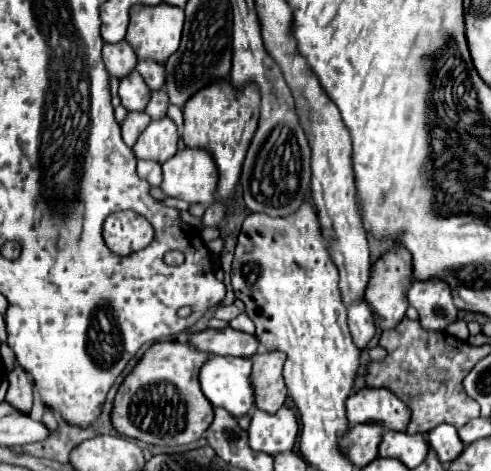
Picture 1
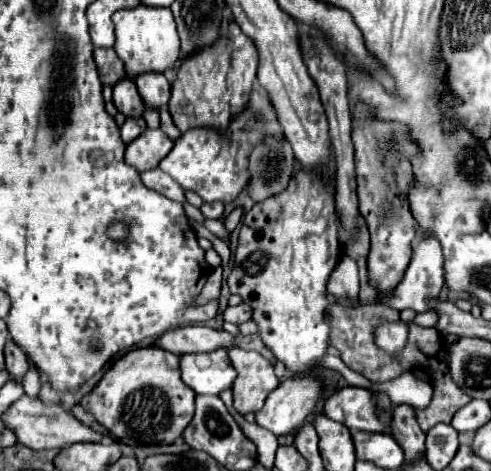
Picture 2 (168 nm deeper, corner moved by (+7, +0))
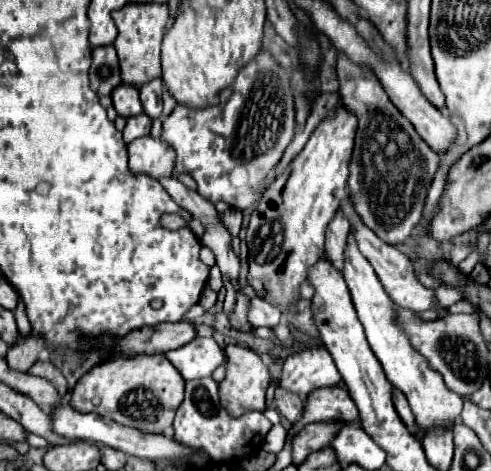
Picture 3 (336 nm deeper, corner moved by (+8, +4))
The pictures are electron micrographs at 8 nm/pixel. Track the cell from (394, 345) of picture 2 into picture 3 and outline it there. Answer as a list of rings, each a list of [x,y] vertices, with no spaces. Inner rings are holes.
[[[352,230],[348,234],[348,250],[346,250],[344,258],[346,258],[344,260],[344,280],[350,288],[358,318],[366,330],[368,344],[370,344],[372,352],[376,354],[376,358],[380,360],[384,374],[388,376],[392,386],[406,394],[412,414],[416,418],[416,426],[418,426],[418,432],[414,436],[422,440],[430,428],[452,428],[454,420],[462,412],[462,398],[456,392],[448,390],[442,376],[438,372],[434,372],[428,366],[428,362],[424,358],[420,358],[420,354],[414,352],[406,334],[398,328],[396,304],[384,292],[370,262],[364,258],[364,254],[360,254],[360,250],[356,250],[356,238],[352,238]]]

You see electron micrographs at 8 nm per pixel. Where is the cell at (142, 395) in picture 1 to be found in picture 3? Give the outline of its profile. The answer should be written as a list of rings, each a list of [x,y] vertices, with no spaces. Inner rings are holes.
[[[114,356],[86,372],[72,390],[72,408],[80,412],[96,412],[122,426],[132,426],[142,432],[162,434],[172,426],[174,414],[184,398],[184,378],[162,356]]]

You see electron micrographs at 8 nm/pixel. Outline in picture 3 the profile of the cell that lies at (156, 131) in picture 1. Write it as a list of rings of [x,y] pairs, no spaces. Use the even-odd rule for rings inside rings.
[[[152,136],[138,138],[128,144],[128,168],[134,174],[148,174],[150,178],[164,178],[174,174],[174,150],[168,148],[162,140]]]

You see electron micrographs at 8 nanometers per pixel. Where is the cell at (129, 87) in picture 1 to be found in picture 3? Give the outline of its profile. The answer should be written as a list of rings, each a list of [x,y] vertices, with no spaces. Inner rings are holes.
[[[120,84],[116,90],[112,90],[112,102],[118,112],[118,116],[130,118],[134,114],[142,114],[142,104],[138,98],[138,88],[130,84]]]

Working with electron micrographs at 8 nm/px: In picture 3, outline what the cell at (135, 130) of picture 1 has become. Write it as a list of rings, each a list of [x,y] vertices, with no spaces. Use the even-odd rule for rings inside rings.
[[[146,114],[130,116],[128,122],[126,122],[126,128],[124,128],[124,142],[130,144],[136,138],[148,136],[150,134],[150,126],[152,126],[152,120]]]

